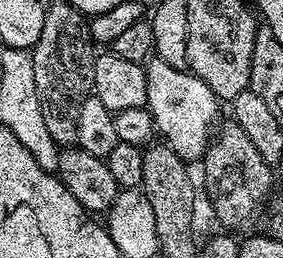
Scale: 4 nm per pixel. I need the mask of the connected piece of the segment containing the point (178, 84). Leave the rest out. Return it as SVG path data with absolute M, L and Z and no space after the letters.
M157 57L148 59L145 64L145 89L146 108L153 117L158 138L184 161L202 160L207 144L213 138L215 118L221 107L221 101L213 93L213 89L209 89L209 85L201 81L201 77L192 75L190 70L173 69L173 65L165 65Z

